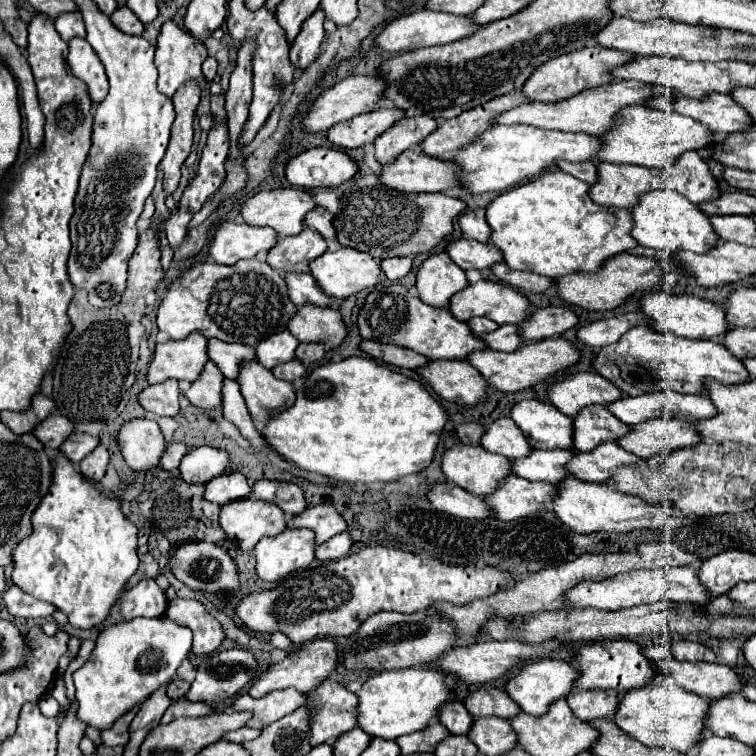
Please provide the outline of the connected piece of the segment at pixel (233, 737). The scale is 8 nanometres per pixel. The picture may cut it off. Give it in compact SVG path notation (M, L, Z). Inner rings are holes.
M240 728L240 730L234 730L234 732L228 732L222 736L222 740L228 740L228 742L246 742L246 740L252 740L260 734L260 730L252 730L252 728Z

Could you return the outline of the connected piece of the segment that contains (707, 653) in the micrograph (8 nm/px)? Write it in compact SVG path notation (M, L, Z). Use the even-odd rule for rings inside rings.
M680 640L680 642L674 642L672 644L672 656L676 660L690 660L690 662L696 662L696 660L702 660L702 662L714 662L716 656L714 652L700 644L700 642L690 642L690 640Z

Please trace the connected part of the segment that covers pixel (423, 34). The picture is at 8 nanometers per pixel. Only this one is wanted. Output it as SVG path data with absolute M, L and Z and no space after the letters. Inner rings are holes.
M418 10L412 14L398 16L392 20L374 40L374 46L378 46L384 52L410 52L418 48L428 48L428 46L438 46L438 44L448 44L454 40L460 40L464 36L470 36L472 32L478 30L478 24L472 24L466 16L454 16L454 14L444 14L444 12L430 12L430 10Z

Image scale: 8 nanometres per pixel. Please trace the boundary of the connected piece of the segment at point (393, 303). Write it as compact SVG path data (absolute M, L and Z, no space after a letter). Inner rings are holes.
M380 276L380 282L366 296L366 302L358 316L358 328L362 338L410 348L426 356L428 360L440 360L440 358L464 360L472 350L484 348L484 344L472 334L468 324L456 320L448 308L428 306L408 288L390 282L384 276Z

